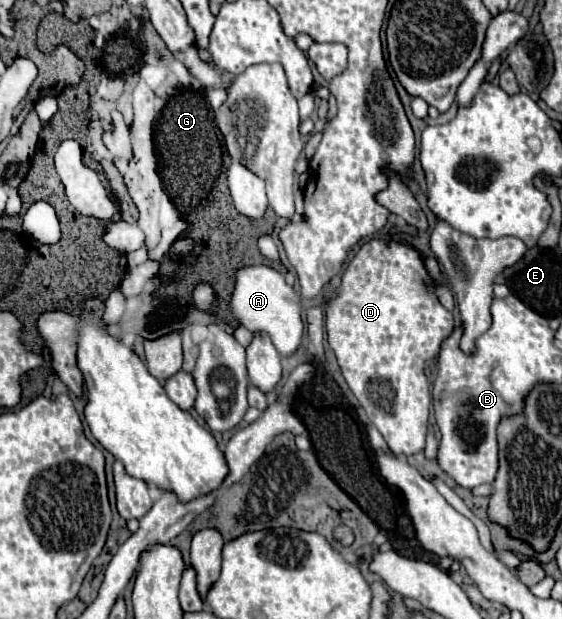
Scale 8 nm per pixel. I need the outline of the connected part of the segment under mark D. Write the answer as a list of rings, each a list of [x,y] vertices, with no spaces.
[[[373,238],[363,244],[343,272],[337,296],[327,302],[327,336],[341,372],[351,392],[365,408],[369,422],[381,432],[395,454],[413,456],[425,448],[431,390],[423,368],[427,360],[437,356],[443,338],[449,336],[453,328],[455,318],[437,300],[435,284],[431,282],[421,256],[411,246],[399,244],[396,240],[386,243]]]

